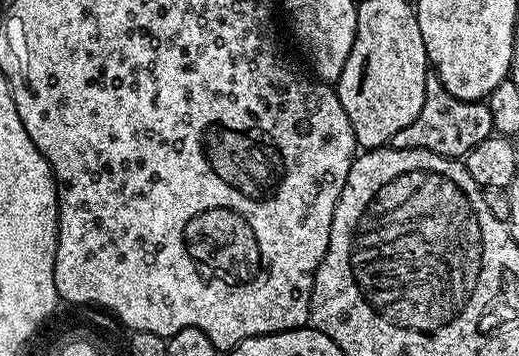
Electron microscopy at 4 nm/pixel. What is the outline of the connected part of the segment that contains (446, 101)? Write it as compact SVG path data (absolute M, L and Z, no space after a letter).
M430 72L426 76L421 112L412 124L394 133L390 146L394 150L429 150L441 154L443 158L460 160L470 152L470 148L474 148L474 144L482 144L482 140L493 137L493 134L492 116L487 101L471 102L450 96L440 77Z

